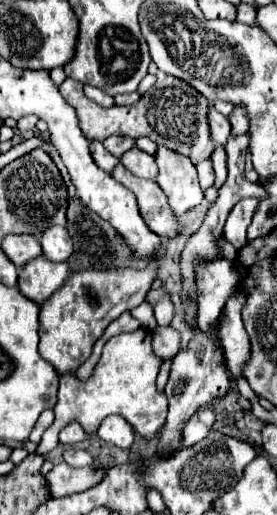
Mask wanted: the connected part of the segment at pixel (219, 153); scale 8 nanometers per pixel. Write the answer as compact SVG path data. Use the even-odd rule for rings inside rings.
M216 146L216 150L214 150L214 154L210 156L210 160L212 160L214 172L216 172L216 182L214 182L214 186L220 188L220 186L224 184L224 180L226 180L226 156L224 156L224 148L222 148L222 146Z

